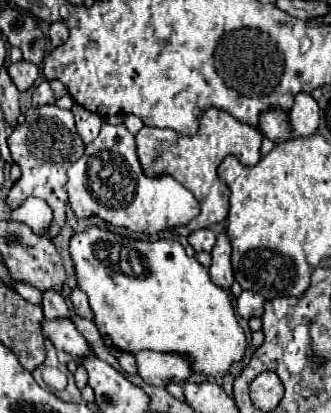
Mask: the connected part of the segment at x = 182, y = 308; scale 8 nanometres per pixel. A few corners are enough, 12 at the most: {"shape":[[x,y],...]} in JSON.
{"shape":[[71,238],[77,286],[121,352],[227,376],[247,338],[177,240]]}

